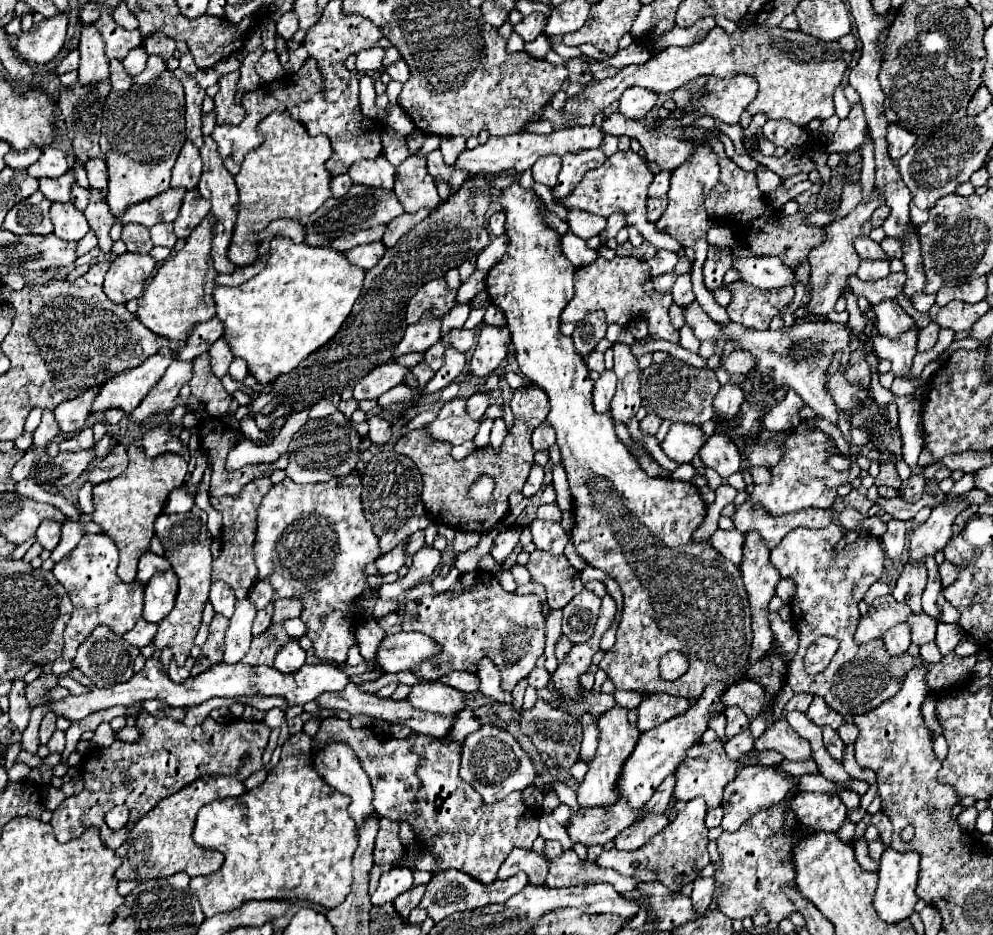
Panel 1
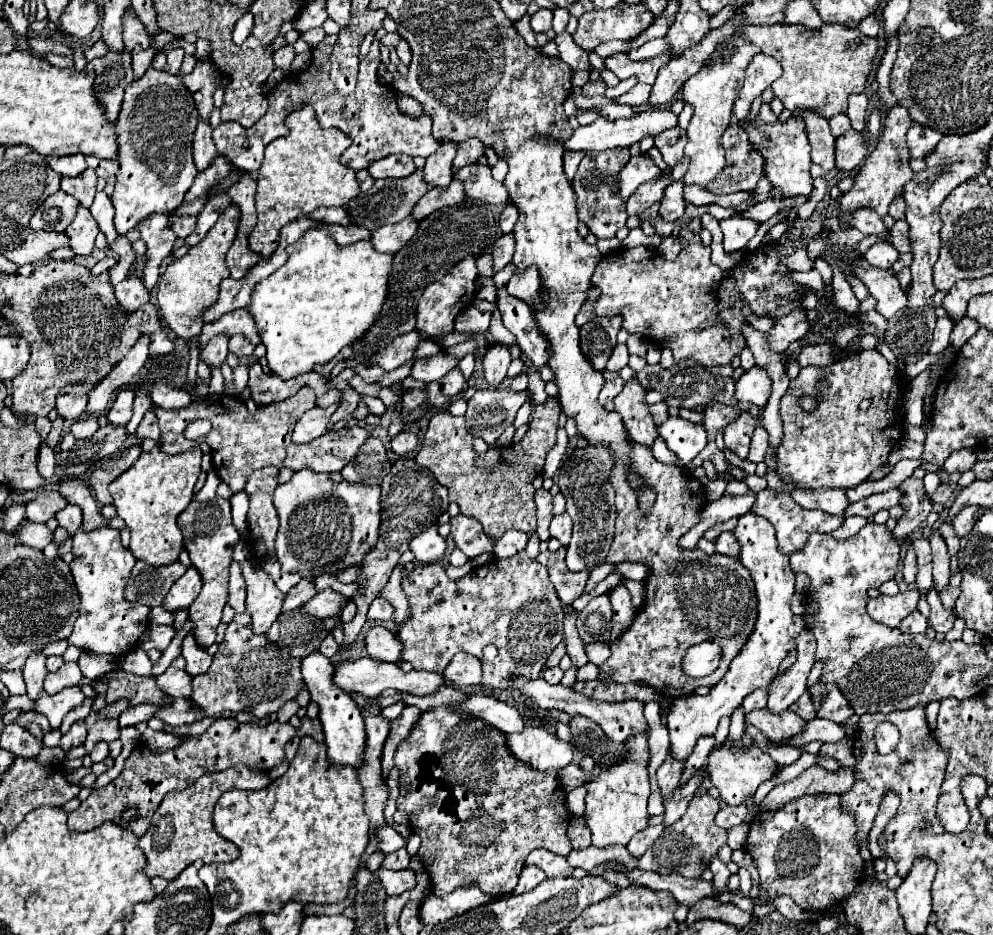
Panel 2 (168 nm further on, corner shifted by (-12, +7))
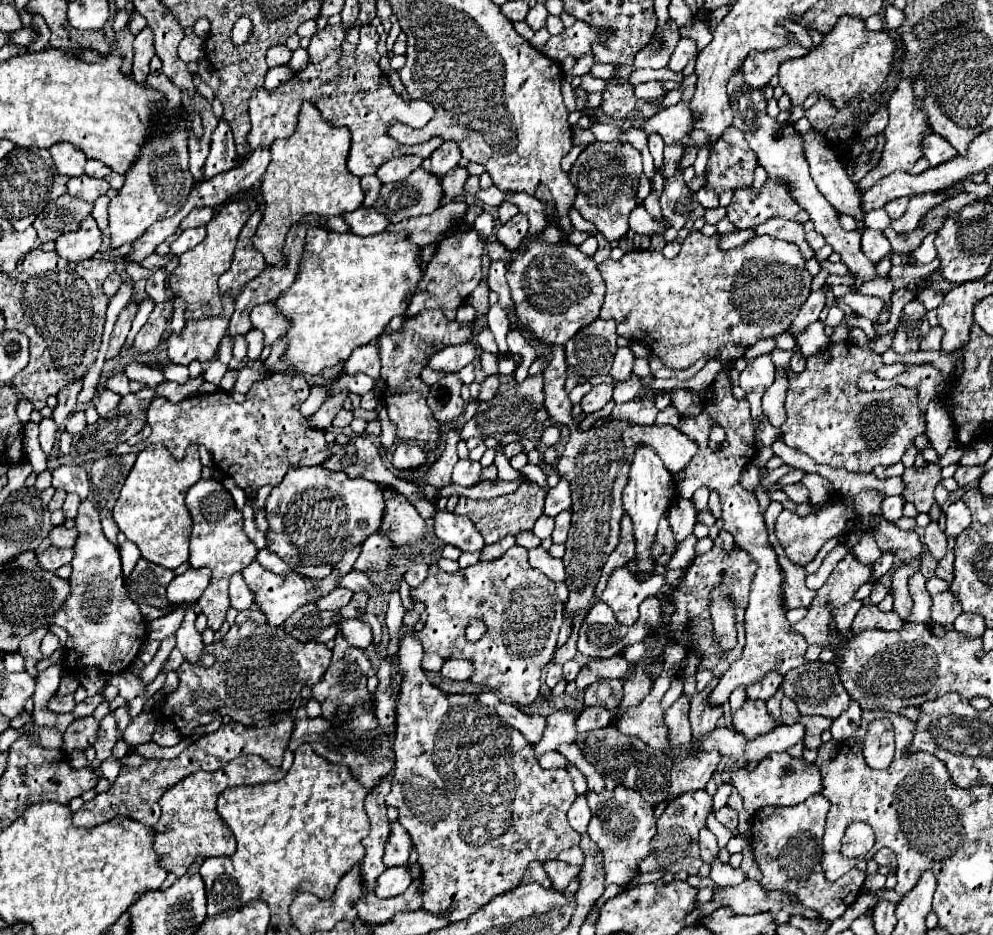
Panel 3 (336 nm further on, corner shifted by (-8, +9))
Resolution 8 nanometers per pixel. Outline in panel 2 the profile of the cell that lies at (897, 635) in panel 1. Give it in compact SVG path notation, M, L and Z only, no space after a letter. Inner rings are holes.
M916 609L914 613L910 613L902 623L900 623L900 631L906 631L906 633L926 633L926 617Z

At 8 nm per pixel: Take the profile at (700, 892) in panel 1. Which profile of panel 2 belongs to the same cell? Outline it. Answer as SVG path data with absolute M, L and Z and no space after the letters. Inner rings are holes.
M714 857L712 863L710 863L710 869L714 873L714 887L722 891L726 887L726 883L728 883L728 877L730 877L730 871L728 871L726 863L722 863L718 857Z

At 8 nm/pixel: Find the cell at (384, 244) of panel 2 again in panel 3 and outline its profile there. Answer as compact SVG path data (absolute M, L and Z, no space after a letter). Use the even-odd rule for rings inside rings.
M450 201L442 207L438 207L430 215L420 215L420 217L408 219L408 227L402 231L406 231L408 241L422 247L422 245L436 241L438 237L442 239L444 233L448 233L448 229L454 227L454 217L462 217L464 211L466 211L466 203Z

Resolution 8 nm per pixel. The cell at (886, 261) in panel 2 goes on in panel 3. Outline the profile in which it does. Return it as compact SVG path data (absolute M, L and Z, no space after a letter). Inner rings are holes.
M864 229L864 233L862 233L862 251L872 263L878 263L882 257L886 257L892 251L892 247L890 247L890 241L880 231Z

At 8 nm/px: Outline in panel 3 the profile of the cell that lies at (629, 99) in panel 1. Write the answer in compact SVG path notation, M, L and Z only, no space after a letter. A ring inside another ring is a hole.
M680 39L674 53L670 55L670 61L668 61L668 69L676 71L676 73L682 73L682 69L694 61L698 55L698 47L696 47L696 41L692 39Z

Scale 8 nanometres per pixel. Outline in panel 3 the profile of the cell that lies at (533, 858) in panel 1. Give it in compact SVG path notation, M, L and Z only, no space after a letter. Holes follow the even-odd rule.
M558 859L546 861L542 865L544 865L544 871L548 873L548 877L552 879L552 883L554 883L556 889L566 889L566 885L580 873L580 867L568 865L568 863L558 861Z

